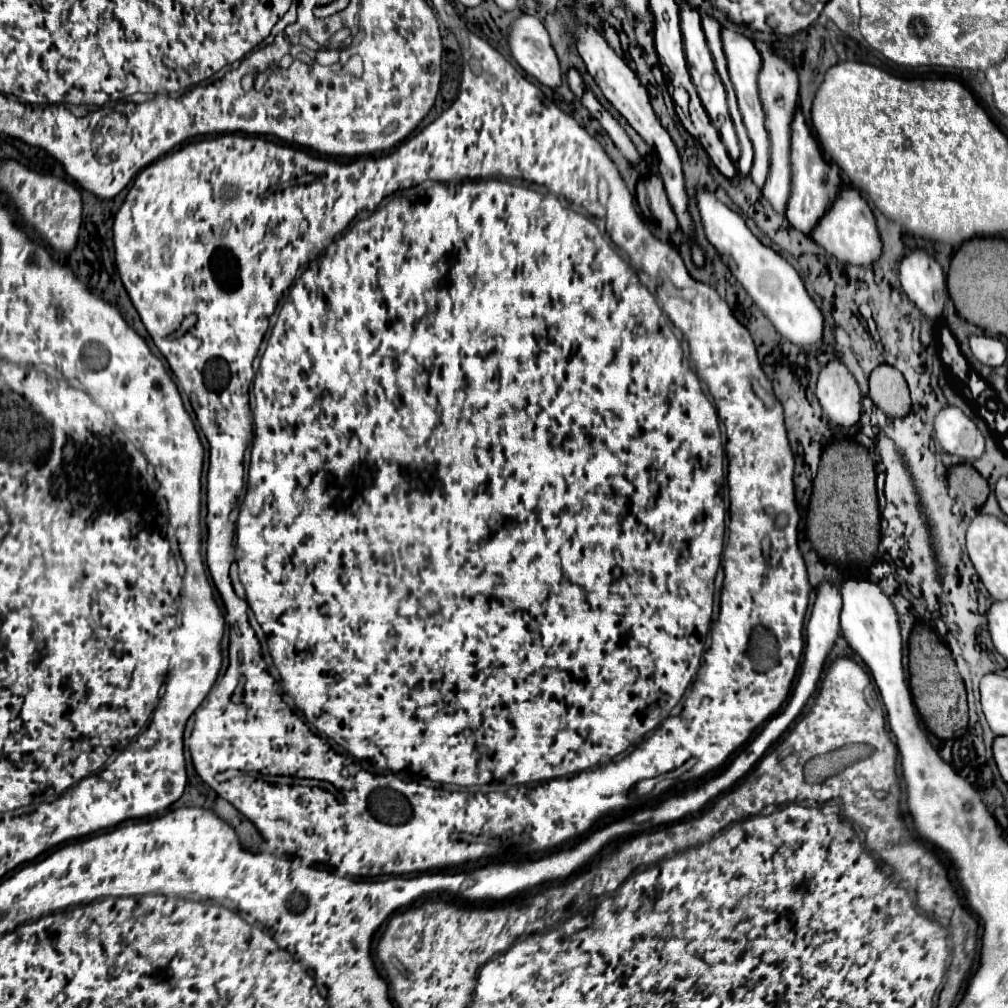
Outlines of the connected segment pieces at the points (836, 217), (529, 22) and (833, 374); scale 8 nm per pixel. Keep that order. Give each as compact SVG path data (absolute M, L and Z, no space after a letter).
M846 185L840 189L836 201L830 205L826 215L820 219L820 223L812 231L812 239L820 247L824 247L830 255L834 255L840 263L848 263L856 267L874 265L882 255L882 239L866 199L856 189Z
M520 15L512 21L508 31L508 45L518 65L540 83L558 87L562 73L558 57L550 45L548 31L532 15Z
M842 361L828 363L818 377L816 397L834 427L850 431L858 425L862 413L860 389Z

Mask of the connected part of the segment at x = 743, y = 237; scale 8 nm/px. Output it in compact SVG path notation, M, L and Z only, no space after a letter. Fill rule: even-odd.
M698 189L698 209L702 215L708 241L718 249L722 261L730 267L732 275L748 291L748 295L758 305L758 309L772 321L776 331L800 349L820 345L824 341L824 315L808 295L798 271L774 249L762 245L758 237L754 237L754 233L748 229L740 213L720 203L706 189ZM782 269L786 269L786 273L776 273Z

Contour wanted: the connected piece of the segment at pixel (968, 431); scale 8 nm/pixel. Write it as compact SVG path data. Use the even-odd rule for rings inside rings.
M942 407L934 417L934 431L942 449L958 455L964 463L972 463L984 453L984 435L976 423L958 407Z

